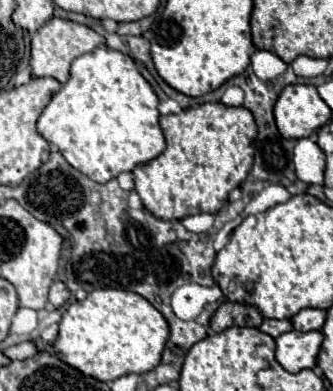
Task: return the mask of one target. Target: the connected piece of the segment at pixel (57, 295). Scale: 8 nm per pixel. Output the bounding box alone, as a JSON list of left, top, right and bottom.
[49,280,69,308]

